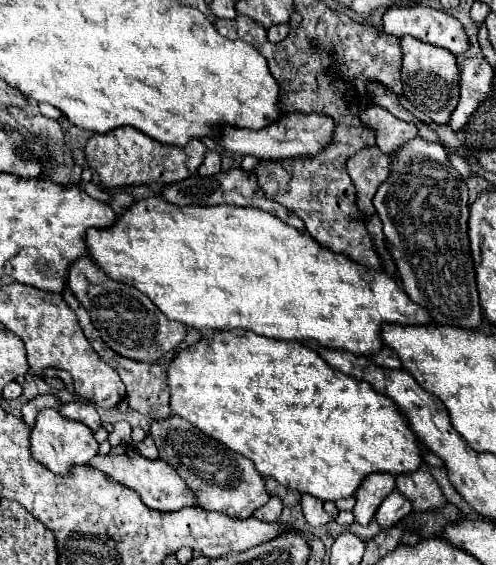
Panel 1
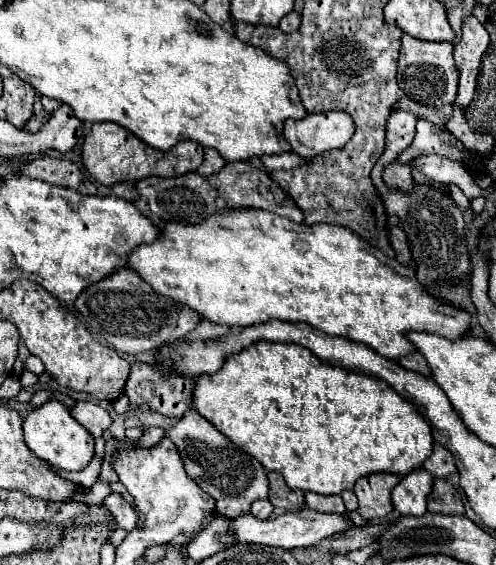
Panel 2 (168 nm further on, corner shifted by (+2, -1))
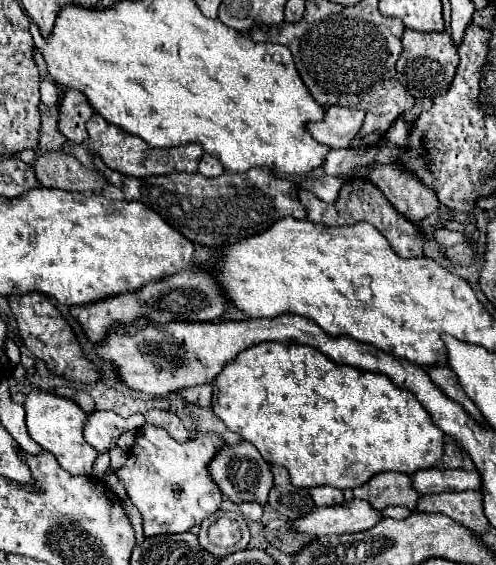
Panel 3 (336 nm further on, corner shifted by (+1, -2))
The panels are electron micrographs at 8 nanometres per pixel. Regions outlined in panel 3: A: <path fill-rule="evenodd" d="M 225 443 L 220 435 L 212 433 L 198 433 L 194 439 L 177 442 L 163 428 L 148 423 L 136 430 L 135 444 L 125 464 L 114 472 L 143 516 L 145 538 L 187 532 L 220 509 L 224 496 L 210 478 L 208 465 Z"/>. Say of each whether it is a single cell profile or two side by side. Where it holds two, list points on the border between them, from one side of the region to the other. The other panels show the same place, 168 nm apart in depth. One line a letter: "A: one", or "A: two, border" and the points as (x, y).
A: one

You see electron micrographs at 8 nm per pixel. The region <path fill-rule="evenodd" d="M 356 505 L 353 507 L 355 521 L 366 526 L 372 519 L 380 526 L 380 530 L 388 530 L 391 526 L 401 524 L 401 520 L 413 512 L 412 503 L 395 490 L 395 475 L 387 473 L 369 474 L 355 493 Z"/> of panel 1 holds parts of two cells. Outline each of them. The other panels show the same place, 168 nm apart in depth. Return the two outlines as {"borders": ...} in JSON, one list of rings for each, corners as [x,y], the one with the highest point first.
{"borders":[[[[387,473],[369,474],[362,480],[362,484],[355,493],[356,505],[353,507],[355,521],[362,526],[366,526],[376,515],[378,507],[395,490],[395,475]]],[[[394,490],[378,507],[373,519],[380,526],[380,530],[388,530],[391,526],[401,524],[401,520],[411,512],[413,512],[412,503]]]]}

